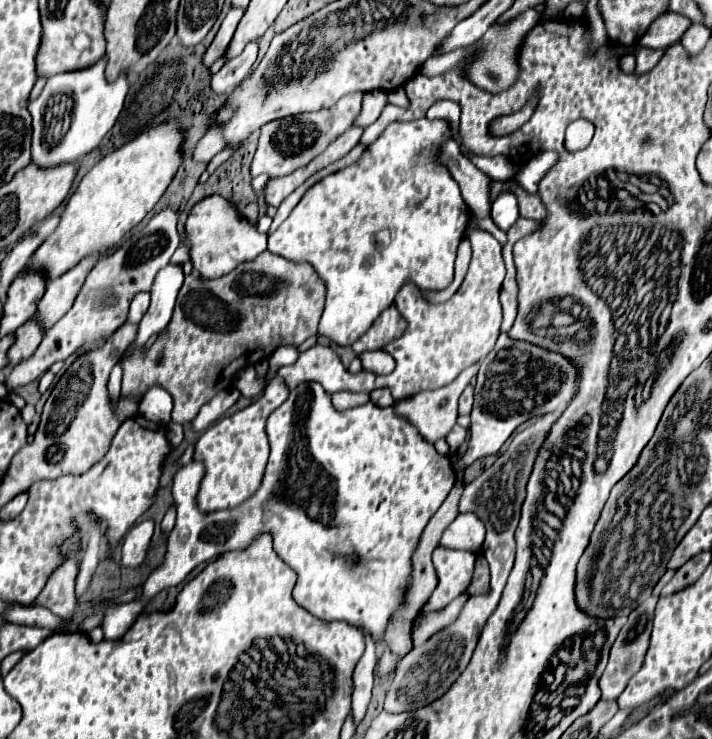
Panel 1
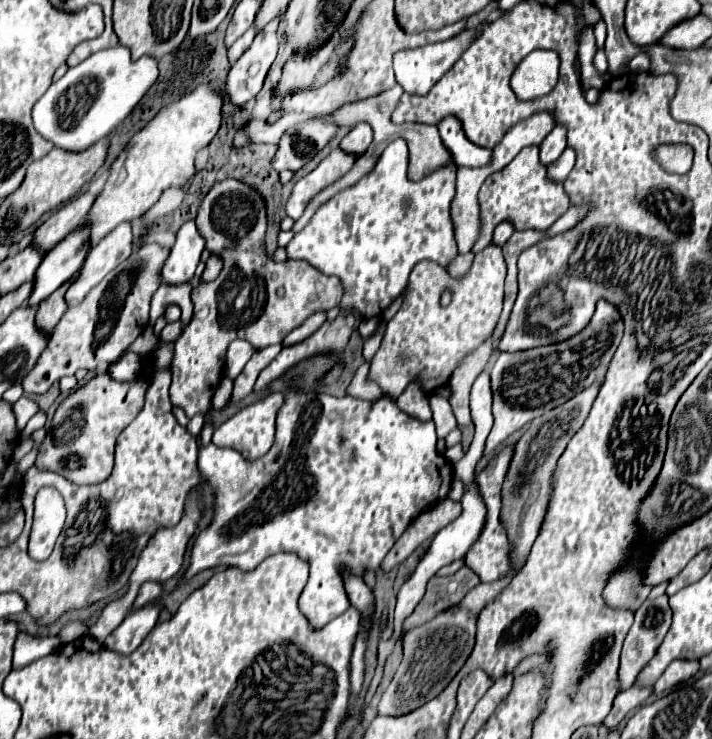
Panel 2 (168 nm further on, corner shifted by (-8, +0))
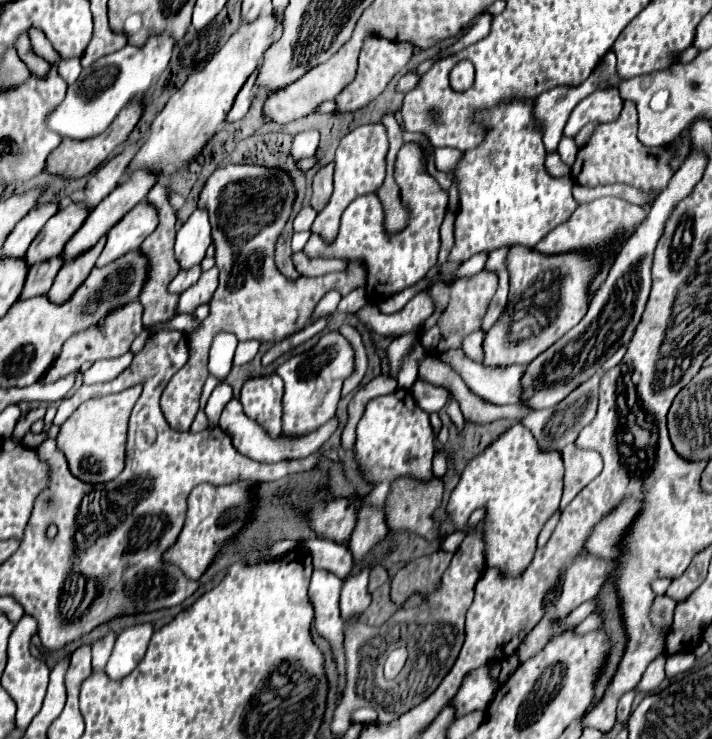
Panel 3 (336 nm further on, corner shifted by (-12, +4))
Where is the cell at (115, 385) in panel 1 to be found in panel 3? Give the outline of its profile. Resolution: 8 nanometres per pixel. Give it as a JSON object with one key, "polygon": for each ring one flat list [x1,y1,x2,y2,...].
{"polygon":[[126,352,126,354,118,356,118,358,94,362,94,366,82,374,82,382,84,384,110,382,110,380,114,380,120,372,124,372,132,364,132,358,134,358,134,354,132,352]]}

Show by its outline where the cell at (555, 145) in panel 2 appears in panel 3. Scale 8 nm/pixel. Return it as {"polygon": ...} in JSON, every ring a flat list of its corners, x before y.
{"polygon":[[548,152,546,154,546,170,552,172,552,176,566,176,566,174,570,174,570,168,560,160,558,152]]}

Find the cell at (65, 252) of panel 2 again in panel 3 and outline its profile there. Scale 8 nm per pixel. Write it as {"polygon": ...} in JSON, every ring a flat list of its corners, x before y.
{"polygon":[[138,170,138,172,132,172,124,184,116,186,116,188,108,194,108,198,104,198,96,208,90,210,90,214,88,214,88,218,84,220,84,224,80,226,80,230,68,240,68,244,64,246,64,252,62,252,62,254,64,254,64,262,76,258,78,254,82,254,82,252,86,252,90,246,94,246,126,212,130,212,130,210,148,194,148,190,158,182,158,178,160,178,160,176,156,176,156,174,152,174,152,172]]}

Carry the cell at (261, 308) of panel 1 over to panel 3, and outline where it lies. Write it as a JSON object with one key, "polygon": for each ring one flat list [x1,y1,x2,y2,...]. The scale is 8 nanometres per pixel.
{"polygon":[[230,164,230,166,226,166,226,168,218,168,218,170,206,180,206,186,204,186,202,192,200,192,198,208,204,208,204,210,210,214,210,220,212,220,212,212,214,212,212,240,214,240,214,246,216,246,216,266,218,266,218,270,220,270,220,284,218,284,216,292,214,292,214,296,212,296,212,300,210,300,210,314,208,314,208,318,206,318,204,322,200,322,200,326,188,334,188,350,190,350,188,362,184,364,182,370,178,370,178,372,172,376,172,380,168,382,168,386,166,386,164,392,162,392,162,410,164,410,164,416,166,416,166,420,168,420,168,424,170,424,172,428,176,428,176,430,188,430,190,424,192,424,192,420,194,420,194,416,196,416,196,412,198,412,198,400,200,400,200,394,202,394,202,386,204,386,204,382,206,382,206,378,208,378,208,352,210,352,210,346,212,346,212,340,214,340,216,334,220,334,220,332,230,332,230,334,234,334,234,336,240,338,240,340,258,340,258,342,270,342,270,344,274,344,274,340,284,340,284,336,292,336,292,332,298,332,300,328,304,328,304,324,310,320,310,314,312,314,314,306,316,306,316,304,320,302,320,298,322,298,324,294,328,294,330,290,336,290,336,292,340,292,342,296,346,296,346,294,350,294,354,288,366,284,366,270,364,270,364,266,360,266,358,262,352,262,352,270,350,270,350,272,344,272,344,274,342,274,342,272,334,272,334,274,324,274,324,276,312,278,312,288,310,288,310,282,308,282,310,278,308,278,308,276,298,276,296,280,292,280,292,278,284,276,284,274,276,268,276,262,274,262,274,244,276,244,276,238,278,238,278,234,282,232,286,220,290,218,294,196,296,196,296,192,294,192,294,188,292,188,292,182,290,182,290,178,288,178,284,172,280,172,280,170,268,170,268,168,262,168,262,166,234,166,234,164]]}

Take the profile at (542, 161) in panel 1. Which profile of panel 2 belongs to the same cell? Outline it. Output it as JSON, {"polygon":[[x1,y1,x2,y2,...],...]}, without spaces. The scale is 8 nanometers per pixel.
{"polygon":[[568,146,568,148,562,152,562,156,560,156,554,164,548,166,548,176,552,176,552,180,564,182,566,176,570,174,570,170,574,168,574,158,576,158,576,154,574,154,574,150]]}

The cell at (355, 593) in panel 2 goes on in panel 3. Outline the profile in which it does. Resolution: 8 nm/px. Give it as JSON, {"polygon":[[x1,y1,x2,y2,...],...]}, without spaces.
{"polygon":[[312,538,312,540,304,542,304,548,308,548,308,552,314,560,314,568,330,570,338,578,344,578,344,580,352,574,354,558,352,558,352,552,348,546,340,546,330,540]]}

